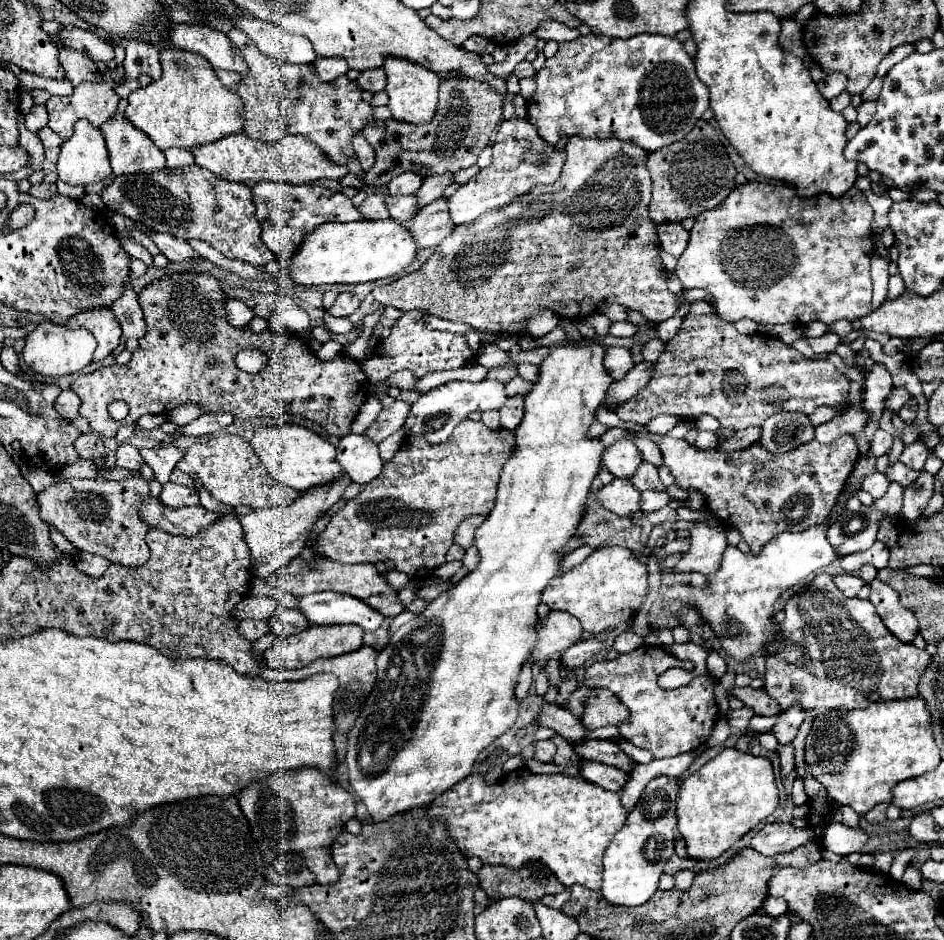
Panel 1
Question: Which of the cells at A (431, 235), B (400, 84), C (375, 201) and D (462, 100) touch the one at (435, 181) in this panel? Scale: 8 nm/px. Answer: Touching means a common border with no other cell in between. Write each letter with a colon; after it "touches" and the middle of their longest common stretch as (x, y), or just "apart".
A: touches (430, 202)
B: apart
C: apart
D: touches (439, 173)

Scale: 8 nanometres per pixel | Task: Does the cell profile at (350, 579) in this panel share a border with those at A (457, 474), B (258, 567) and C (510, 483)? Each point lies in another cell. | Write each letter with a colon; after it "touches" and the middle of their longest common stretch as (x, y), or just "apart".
A: touches (346, 563)
B: touches (282, 566)
C: touches (386, 645)

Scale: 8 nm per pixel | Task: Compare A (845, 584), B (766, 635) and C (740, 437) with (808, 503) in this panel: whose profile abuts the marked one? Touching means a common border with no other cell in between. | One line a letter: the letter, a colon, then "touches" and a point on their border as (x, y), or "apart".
A: apart
B: touches (785, 532)
C: touches (734, 450)

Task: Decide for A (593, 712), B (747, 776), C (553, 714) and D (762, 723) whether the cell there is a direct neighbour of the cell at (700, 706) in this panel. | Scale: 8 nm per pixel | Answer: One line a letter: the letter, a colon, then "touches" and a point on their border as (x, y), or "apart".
A: touches (612, 694)
B: apart
C: touches (569, 712)
D: apart

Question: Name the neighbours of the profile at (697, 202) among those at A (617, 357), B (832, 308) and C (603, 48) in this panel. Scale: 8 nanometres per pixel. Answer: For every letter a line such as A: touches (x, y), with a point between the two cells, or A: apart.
A: apart
B: touches (719, 204)
C: touches (677, 140)

